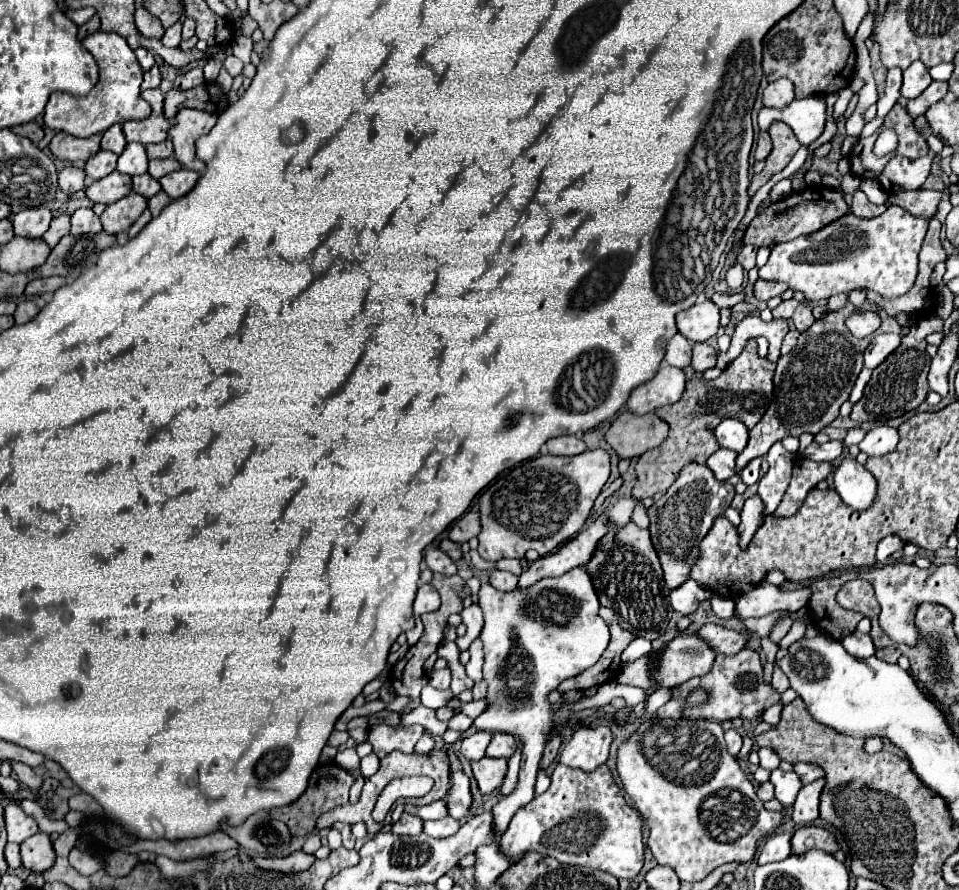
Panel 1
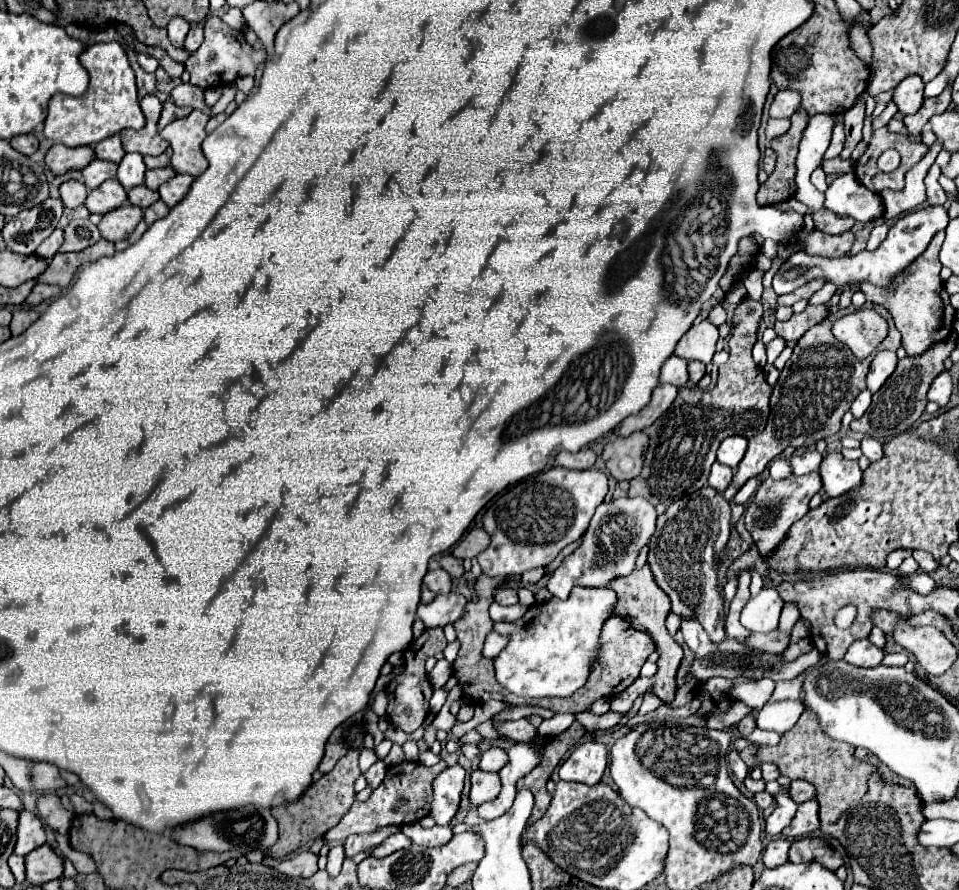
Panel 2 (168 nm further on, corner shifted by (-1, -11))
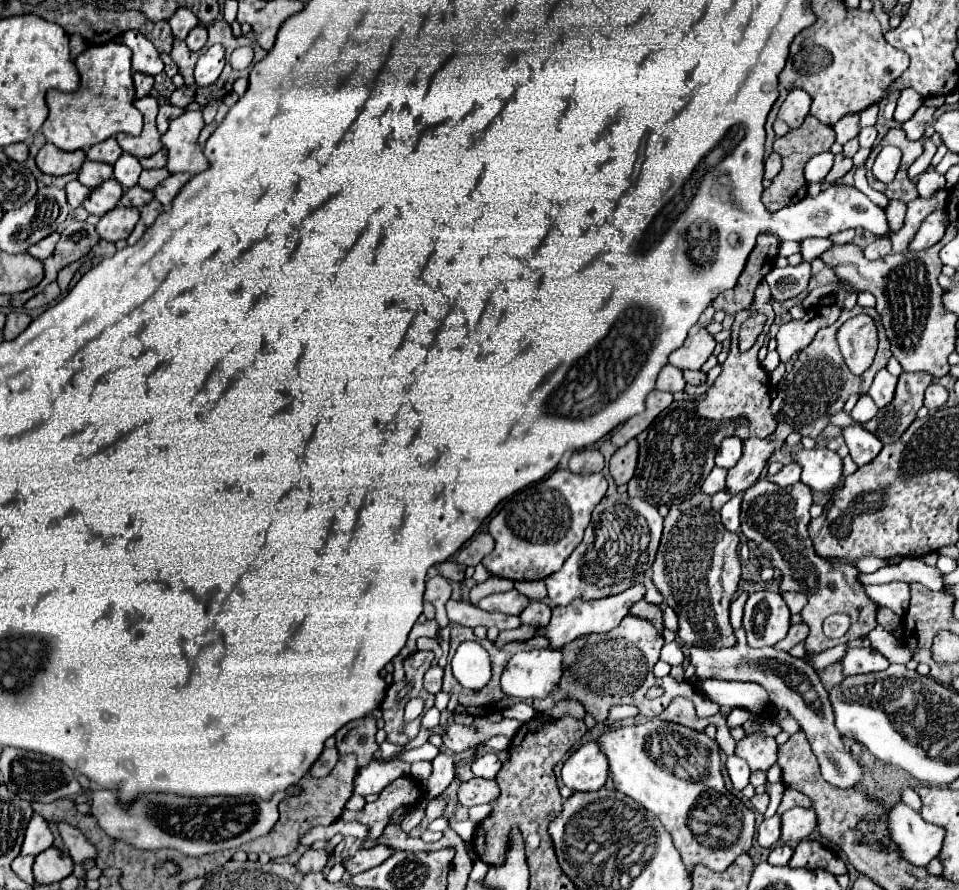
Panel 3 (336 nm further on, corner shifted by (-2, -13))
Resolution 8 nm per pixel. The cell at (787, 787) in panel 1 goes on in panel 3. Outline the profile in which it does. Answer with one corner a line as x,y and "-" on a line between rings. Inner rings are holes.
772,816
758,826
756,840
762,848
774,848
780,842
780,816

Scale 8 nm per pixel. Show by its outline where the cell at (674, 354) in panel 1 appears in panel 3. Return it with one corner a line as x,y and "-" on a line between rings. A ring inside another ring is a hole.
666,364
660,374
658,374
658,380
656,380
656,388
658,390
666,390
666,392
682,392
686,386
686,380
682,376
682,370
674,368
672,364

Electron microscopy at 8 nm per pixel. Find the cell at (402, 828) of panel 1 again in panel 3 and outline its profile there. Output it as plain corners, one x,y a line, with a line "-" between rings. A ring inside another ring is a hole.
378,844
378,846
370,848
370,850
360,850
360,852
356,852
354,856
350,856
350,858
344,862
344,868
346,868
346,872
350,872
350,874
360,874
360,872
364,872
364,870
370,870
370,868
382,864
392,852
394,852
394,850
392,850
390,846

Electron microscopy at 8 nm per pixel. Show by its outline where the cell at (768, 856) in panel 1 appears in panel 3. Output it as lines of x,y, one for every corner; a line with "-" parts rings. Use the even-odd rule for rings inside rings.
778,844
778,846
772,848
772,852
768,856
768,862
772,866
786,866
790,862
792,854
794,854
794,850
788,844

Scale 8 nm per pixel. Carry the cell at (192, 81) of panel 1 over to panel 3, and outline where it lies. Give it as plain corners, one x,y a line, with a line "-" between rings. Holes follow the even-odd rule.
184,86
184,88
174,90
172,96
170,96
170,102
172,102
174,106
186,108
190,102
194,102
194,88
192,88
192,86

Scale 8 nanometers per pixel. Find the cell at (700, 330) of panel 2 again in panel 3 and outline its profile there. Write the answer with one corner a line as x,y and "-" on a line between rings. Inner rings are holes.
706,328
694,330
686,342
670,354
670,364
680,370
700,370
702,364
710,358
716,342
706,332

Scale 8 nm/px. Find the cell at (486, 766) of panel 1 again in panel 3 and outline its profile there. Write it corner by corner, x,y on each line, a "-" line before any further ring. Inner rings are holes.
472,778
468,782
462,782
458,788
458,802
466,808
476,806
476,804
488,804
494,802
500,794
500,788
496,780
486,780
486,778

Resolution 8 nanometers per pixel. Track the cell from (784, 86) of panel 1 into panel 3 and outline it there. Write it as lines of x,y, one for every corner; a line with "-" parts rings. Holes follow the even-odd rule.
790,90
788,98
780,106
778,118
782,118
790,128
798,128
798,126
802,126
806,114
810,110
810,102
812,102
812,98
806,92

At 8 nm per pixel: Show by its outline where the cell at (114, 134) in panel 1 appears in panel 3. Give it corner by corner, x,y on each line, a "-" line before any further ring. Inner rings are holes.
108,138
96,146
92,146
90,150
86,150
86,158
88,160
100,160
106,164
114,164
122,154
122,148
118,146
116,138

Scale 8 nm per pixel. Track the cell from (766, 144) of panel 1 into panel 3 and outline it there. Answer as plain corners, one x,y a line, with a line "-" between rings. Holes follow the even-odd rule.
772,152
766,160
766,180
772,180
778,172
782,170
782,162
780,162
780,154

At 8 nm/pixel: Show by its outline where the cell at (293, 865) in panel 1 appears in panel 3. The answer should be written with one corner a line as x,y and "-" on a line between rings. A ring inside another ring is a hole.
310,848
300,858
298,868
304,874
308,874
308,872
322,872
322,868
328,864
328,858
330,858
330,854
326,850
314,850
314,848

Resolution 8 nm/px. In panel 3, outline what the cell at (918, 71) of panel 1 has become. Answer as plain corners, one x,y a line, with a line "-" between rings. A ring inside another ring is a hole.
912,88
902,90
900,98
898,98
896,112
894,112
894,120
900,122
900,124
904,124
922,106
922,102
924,102
924,98
916,90
912,90

